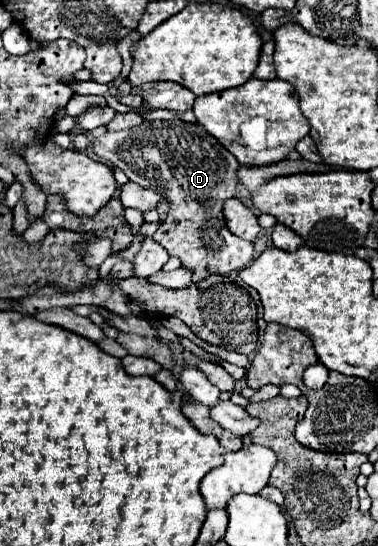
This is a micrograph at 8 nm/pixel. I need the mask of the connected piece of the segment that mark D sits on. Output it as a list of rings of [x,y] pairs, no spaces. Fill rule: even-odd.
[[[180,119],[144,121],[142,125],[132,127],[128,131],[106,133],[106,135],[94,139],[92,149],[106,163],[112,163],[114,167],[122,169],[130,181],[134,181],[142,187],[154,187],[164,197],[164,201],[168,203],[168,215],[160,223],[158,231],[154,233],[154,239],[170,255],[182,259],[184,267],[194,271],[194,279],[192,279],[194,283],[202,281],[214,273],[226,275],[234,269],[242,269],[252,259],[252,243],[230,233],[230,229],[226,227],[226,221],[224,221],[224,201],[234,197],[234,193],[240,185],[240,179],[238,179],[240,163],[202,125],[186,123]]]

